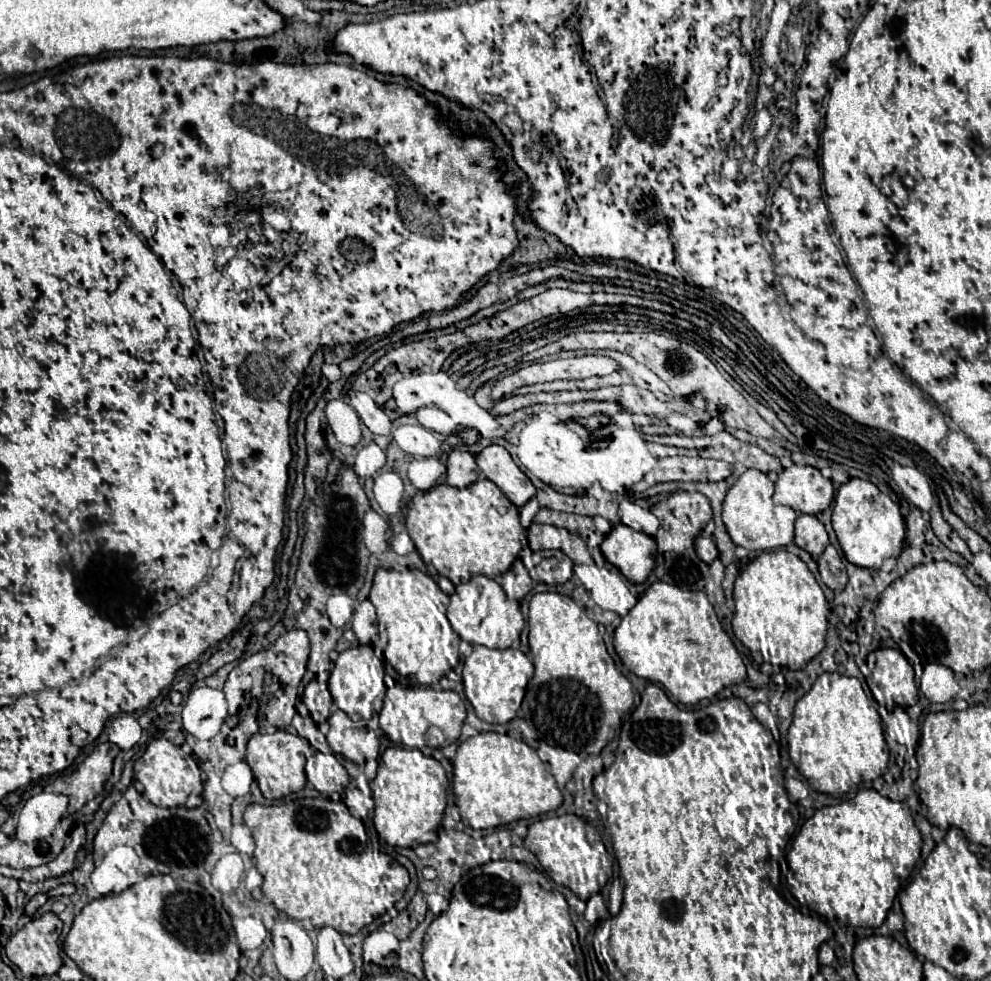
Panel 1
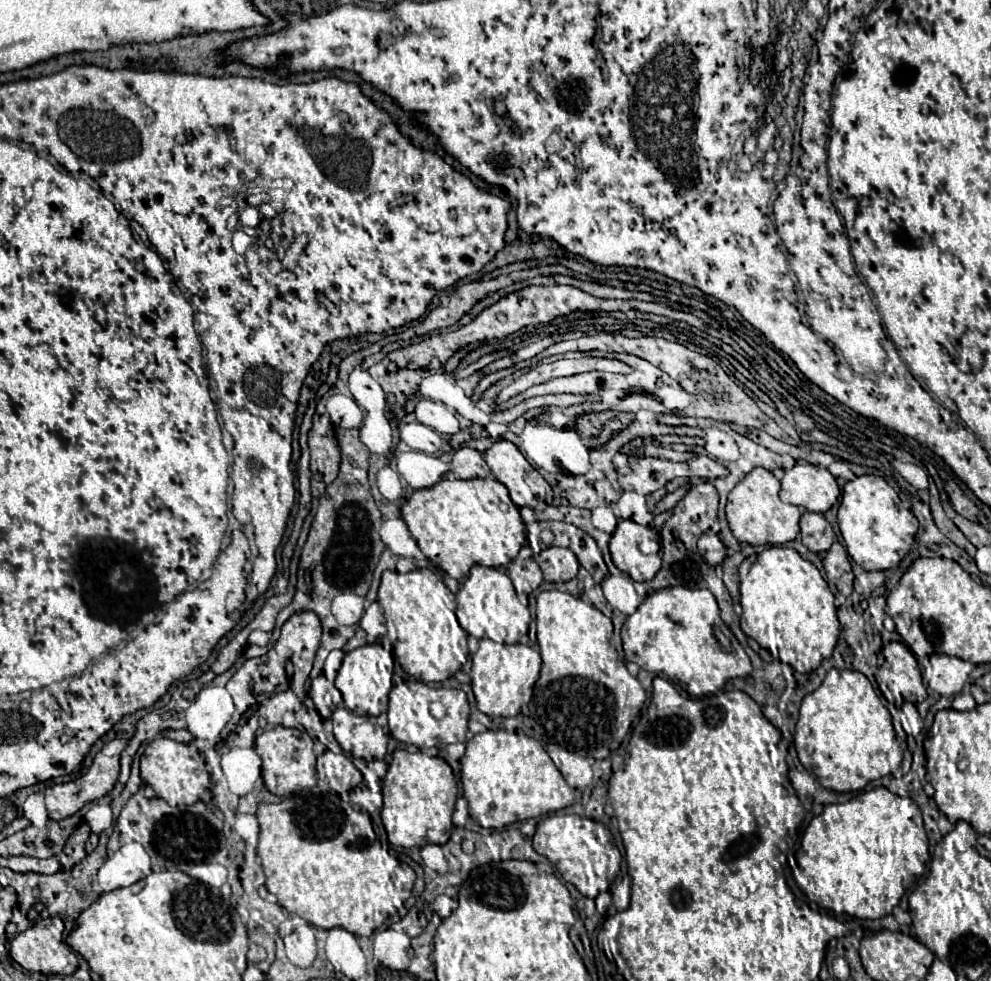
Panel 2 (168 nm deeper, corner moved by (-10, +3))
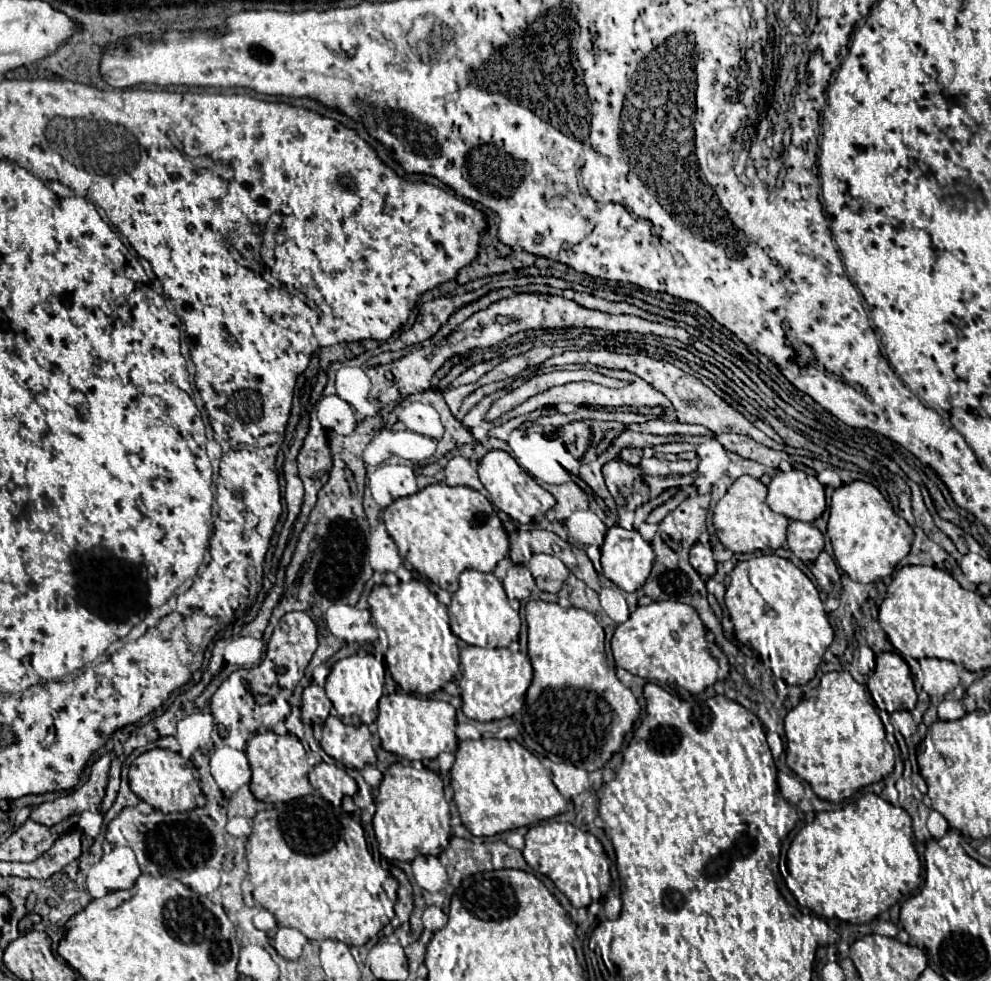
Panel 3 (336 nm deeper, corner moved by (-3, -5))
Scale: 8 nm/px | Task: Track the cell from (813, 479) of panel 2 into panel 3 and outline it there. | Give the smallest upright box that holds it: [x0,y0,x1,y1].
[767,470,827,522]

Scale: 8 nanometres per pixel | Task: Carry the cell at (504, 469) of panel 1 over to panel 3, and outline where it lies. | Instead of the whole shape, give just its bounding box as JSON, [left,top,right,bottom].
[479,450,555,524]

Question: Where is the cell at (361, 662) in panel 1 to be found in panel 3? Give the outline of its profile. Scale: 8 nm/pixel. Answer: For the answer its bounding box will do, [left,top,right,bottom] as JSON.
[327,654,385,724]

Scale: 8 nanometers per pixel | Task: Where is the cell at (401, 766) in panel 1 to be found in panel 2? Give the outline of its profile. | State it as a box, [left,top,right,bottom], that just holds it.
[381,750,458,848]

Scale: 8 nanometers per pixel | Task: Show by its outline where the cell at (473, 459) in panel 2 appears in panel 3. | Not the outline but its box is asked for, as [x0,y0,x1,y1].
[445,458,485,494]

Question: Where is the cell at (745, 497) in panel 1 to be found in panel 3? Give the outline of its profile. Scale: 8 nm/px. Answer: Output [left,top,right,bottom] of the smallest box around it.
[713,476,789,554]

